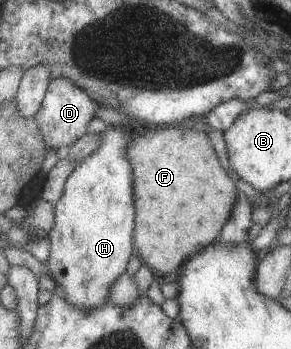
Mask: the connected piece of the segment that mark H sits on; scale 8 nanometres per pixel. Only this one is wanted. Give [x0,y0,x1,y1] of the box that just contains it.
[49,125,138,309]

